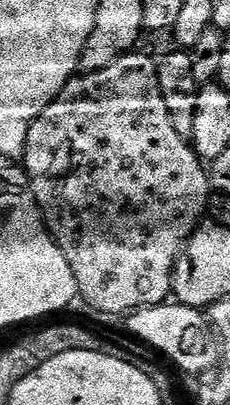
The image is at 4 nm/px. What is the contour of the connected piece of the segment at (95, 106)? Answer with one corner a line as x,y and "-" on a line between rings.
139,52
126,53
121,59
117,59
117,63
101,71
72,77
66,87
55,96
51,105
45,107
45,111
41,111
37,120
27,126
27,147
21,158
35,201
42,212
43,224
47,226
47,231
54,239
56,247
65,255
77,279
78,296
84,297
91,308
105,315
129,315
137,309
164,304
170,298
175,265
192,233
202,222
201,217
206,207
208,210
211,201
212,187
208,170
190,140
181,136
177,127
173,127
173,119
169,119
165,99
161,99
159,66
156,58
146,57

